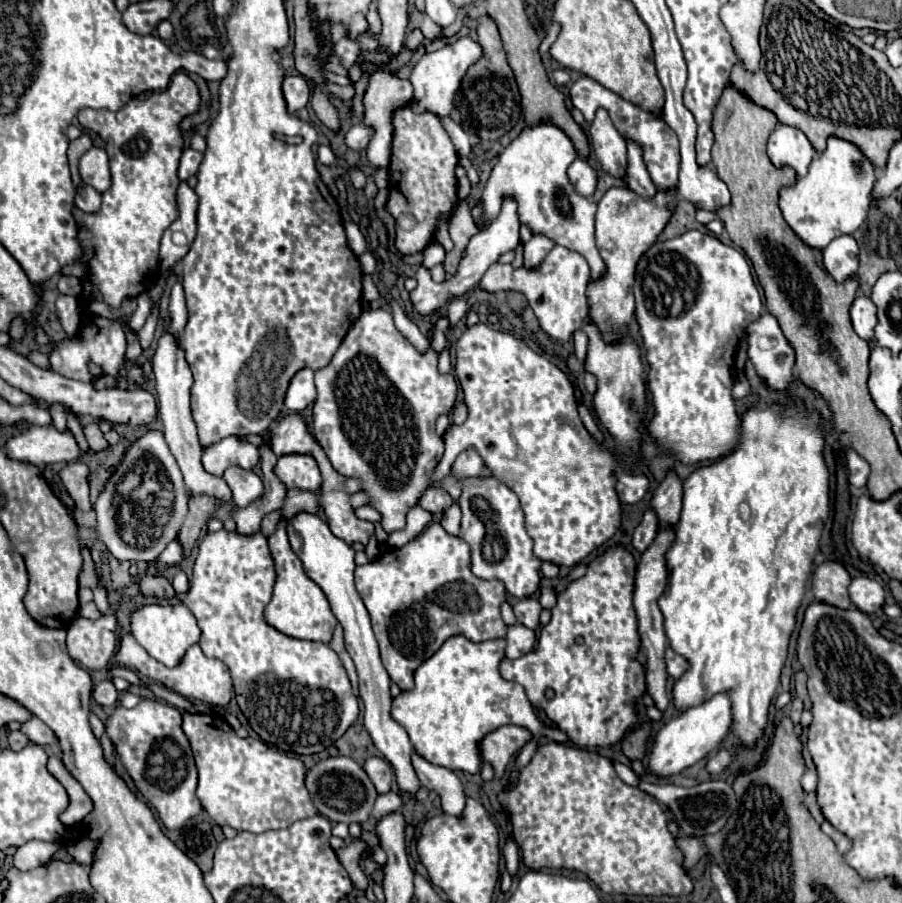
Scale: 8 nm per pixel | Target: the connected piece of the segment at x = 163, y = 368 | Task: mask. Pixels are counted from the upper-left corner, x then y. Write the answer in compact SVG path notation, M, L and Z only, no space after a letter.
M163 331L163 337L159 339L159 347L153 357L153 373L155 373L155 381L157 381L157 387L155 387L157 389L157 407L159 407L163 425L165 425L163 427L165 441L181 467L181 473L183 473L183 479L187 485L187 493L189 495L203 493L203 495L217 497L221 503L231 503L231 491L229 491L227 483L223 481L223 477L215 477L215 475L207 473L201 465L201 445L199 445L197 427L195 427L195 421L193 421L191 409L189 409L189 389L193 385L193 375L185 361L181 345L167 331Z

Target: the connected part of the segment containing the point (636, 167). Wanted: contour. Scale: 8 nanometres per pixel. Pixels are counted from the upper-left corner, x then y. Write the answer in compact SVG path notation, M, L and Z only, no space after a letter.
M629 141L627 143L627 151L629 151L629 167L627 167L627 187L631 191L635 191L641 197L653 199L655 197L655 185L647 173L647 167L643 163L641 157L641 149L637 143Z

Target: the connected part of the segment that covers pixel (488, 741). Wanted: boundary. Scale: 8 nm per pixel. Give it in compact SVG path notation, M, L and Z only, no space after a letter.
M505 725L497 731L489 733L481 743L481 757L483 761L491 763L495 769L495 779L499 779L505 771L505 765L511 761L511 757L527 743L531 741L529 729L523 729L519 725Z

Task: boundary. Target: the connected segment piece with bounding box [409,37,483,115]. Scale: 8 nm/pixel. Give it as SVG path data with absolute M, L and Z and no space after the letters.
M461 37L439 51L423 55L419 63L413 67L413 73L409 77L409 81L413 83L413 99L409 103L411 109L415 113L431 111L435 115L449 115L449 111L453 109L453 95L459 89L463 75L467 73L469 65L473 65L481 55L483 55L483 49L471 37Z

